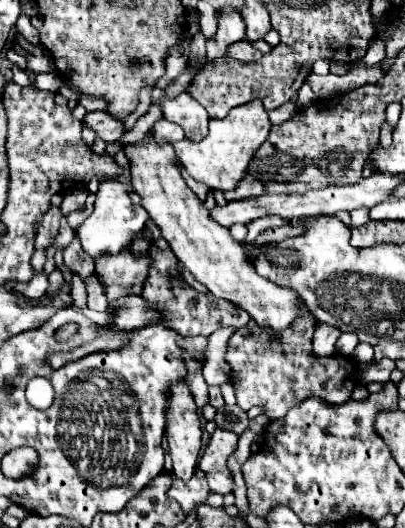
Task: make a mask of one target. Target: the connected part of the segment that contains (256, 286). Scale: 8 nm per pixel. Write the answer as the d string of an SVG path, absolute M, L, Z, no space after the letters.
M146 133L142 141L124 145L122 151L130 161L132 189L142 197L142 207L148 211L150 219L162 231L162 237L170 243L170 249L178 261L202 283L214 297L222 297L244 309L260 329L270 333L286 331L296 317L308 317L310 311L300 303L300 295L292 289L280 287L266 277L260 277L246 257L242 243L238 243L230 231L218 225L210 217L210 209L194 191L186 185L182 177L182 167L172 145L154 143L154 135Z

